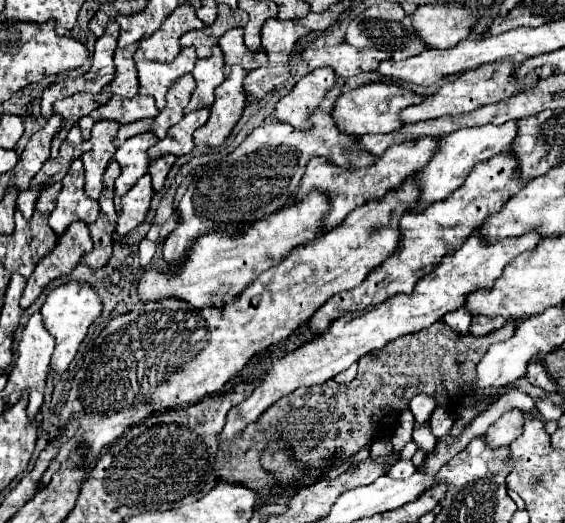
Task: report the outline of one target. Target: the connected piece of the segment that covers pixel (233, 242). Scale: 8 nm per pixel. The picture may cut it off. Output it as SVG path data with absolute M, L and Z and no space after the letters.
M309 194L305 202L285 206L277 214L257 220L243 236L231 238L223 234L205 234L197 238L189 252L189 258L175 274L147 270L139 280L139 296L143 302L149 302L153 298L177 296L185 298L193 308L231 302L231 298L235 298L249 282L253 282L253 278L269 270L269 266L281 262L281 258L289 254L293 246L315 240L317 226L321 226L321 218L325 218L325 210L329 210L325 198L321 198L321 194Z

